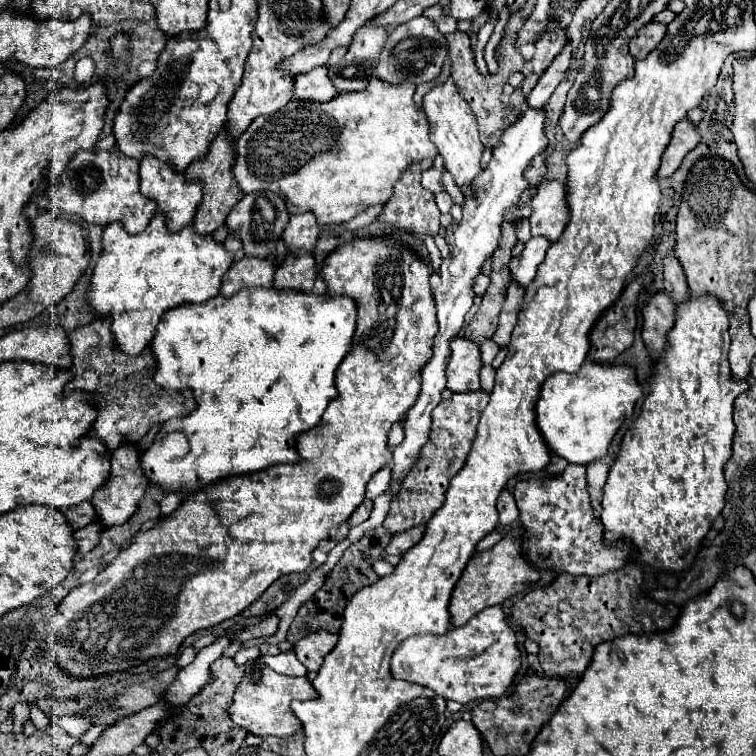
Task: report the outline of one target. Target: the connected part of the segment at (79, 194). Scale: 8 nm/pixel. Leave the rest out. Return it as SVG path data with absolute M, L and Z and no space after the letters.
M104 149L78 151L68 161L66 169L56 179L46 183L46 193L50 195L54 207L70 215L78 215L86 223L100 227L106 227L110 223L120 223L126 233L136 235L146 229L148 221L156 211L156 203L148 201L138 191L140 187L138 165L140 163L136 159L124 157L118 149L112 149L110 153Z

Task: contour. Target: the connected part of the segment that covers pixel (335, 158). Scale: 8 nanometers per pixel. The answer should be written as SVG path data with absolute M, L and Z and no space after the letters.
M316 67L304 75L298 75L294 79L292 85L292 99L288 105L284 105L284 109L280 109L280 113L274 113L272 117L256 117L256 121L252 121L252 125L248 127L248 133L244 133L244 137L240 137L240 141L236 141L236 163L232 167L232 175L238 183L238 187L244 193L254 193L258 189L274 189L276 193L280 193L286 199L288 205L288 213L296 215L296 213L314 213L318 225L328 225L328 223L346 223L350 221L356 213L364 211L370 205L376 203L386 203L392 197L392 187L398 181L398 177L402 175L404 169L408 169L408 165L422 161L426 157L435 157L438 152L437 148L429 138L429 123L426 121L426 115L422 109L418 109L412 101L414 95L414 85L402 83L402 85L388 85L384 81L380 81L378 77L372 77L372 81L368 83L368 89L364 91L354 91L354 93L340 93L336 95L336 89L332 85L332 81L328 79L328 69L326 67Z

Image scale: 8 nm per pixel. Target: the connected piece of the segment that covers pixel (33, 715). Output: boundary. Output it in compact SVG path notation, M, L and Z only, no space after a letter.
M35 703L30 704L30 719L37 730L44 730L49 724L49 718L37 707Z

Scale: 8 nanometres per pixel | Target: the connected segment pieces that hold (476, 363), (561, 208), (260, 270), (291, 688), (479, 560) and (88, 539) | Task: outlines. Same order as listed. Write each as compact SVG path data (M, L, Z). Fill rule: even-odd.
M456 337L450 343L452 355L446 363L446 387L452 393L466 393L480 389L480 347L464 337Z
M542 181L530 205L532 237L546 237L550 243L558 241L568 223L566 185L562 181Z
M244 257L224 273L220 295L232 297L246 287L272 287L274 269L276 267L270 259Z
M260 667L258 677L256 669L248 669L242 683L234 693L234 703L230 707L230 717L236 725L244 727L248 733L254 735L274 735L274 737L288 737L300 729L298 717L290 709L290 701L294 699L308 699L316 697L316 689L308 681L308 677L288 677L272 671L270 667Z
M504 537L498 545L494 545L488 551L476 553L468 561L468 565L466 565L462 577L458 579L458 583L452 591L452 597L450 597L450 623L454 627L460 627L470 617L474 617L478 611L482 611L484 607L504 603L508 597L522 593L526 589L526 585L530 585L534 581L538 581L538 573L520 555L520 547L510 537Z
M92 523L84 529L78 529L74 531L74 541L76 541L76 547L78 547L78 555L86 555L88 551L92 551L96 545L98 545L98 539L100 539L100 531L102 527Z

